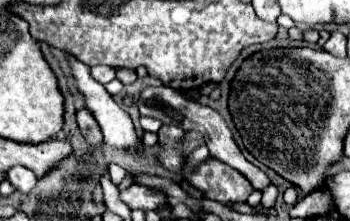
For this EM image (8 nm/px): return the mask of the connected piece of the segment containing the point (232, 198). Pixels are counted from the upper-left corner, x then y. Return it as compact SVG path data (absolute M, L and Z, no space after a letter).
M208 156L194 168L188 176L188 184L200 190L202 196L222 204L244 202L244 196L252 194L252 184L232 166L216 160L214 156Z

